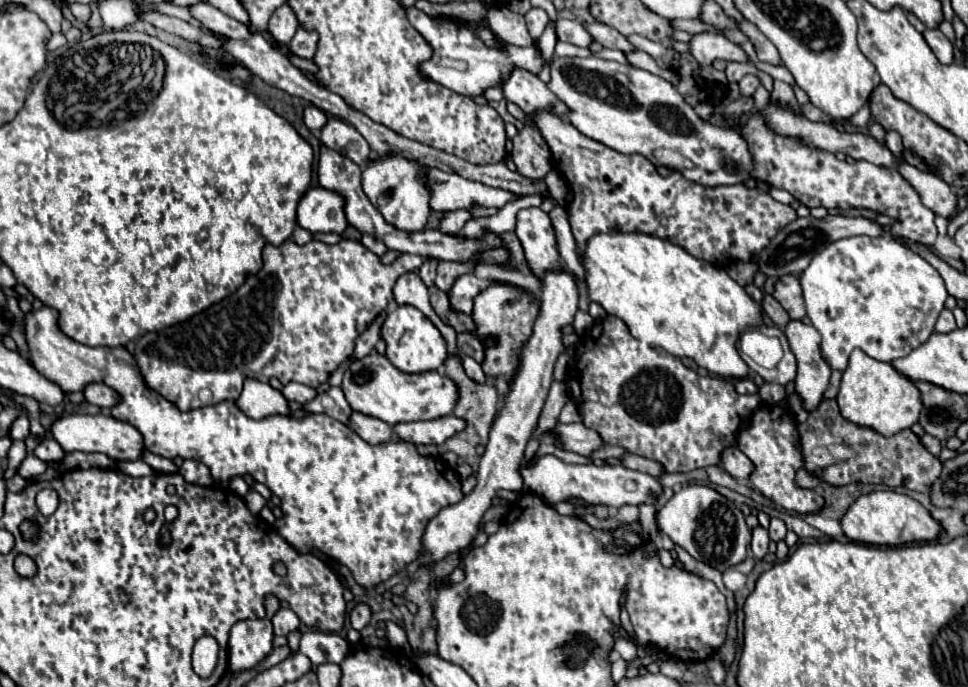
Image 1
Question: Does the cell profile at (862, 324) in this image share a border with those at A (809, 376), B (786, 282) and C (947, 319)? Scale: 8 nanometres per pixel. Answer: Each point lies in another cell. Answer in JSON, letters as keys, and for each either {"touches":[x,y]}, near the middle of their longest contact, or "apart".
{"A":{"touches":[820,344]},"B":{"touches":[803,296]},"C":{"touches":[937,319]}}

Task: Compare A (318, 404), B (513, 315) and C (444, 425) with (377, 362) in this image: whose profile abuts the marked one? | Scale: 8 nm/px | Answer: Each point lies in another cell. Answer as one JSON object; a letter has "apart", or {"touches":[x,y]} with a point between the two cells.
{"A":{"touches":[345,399]},"B":"apart","C":{"touches":[422,420]}}

